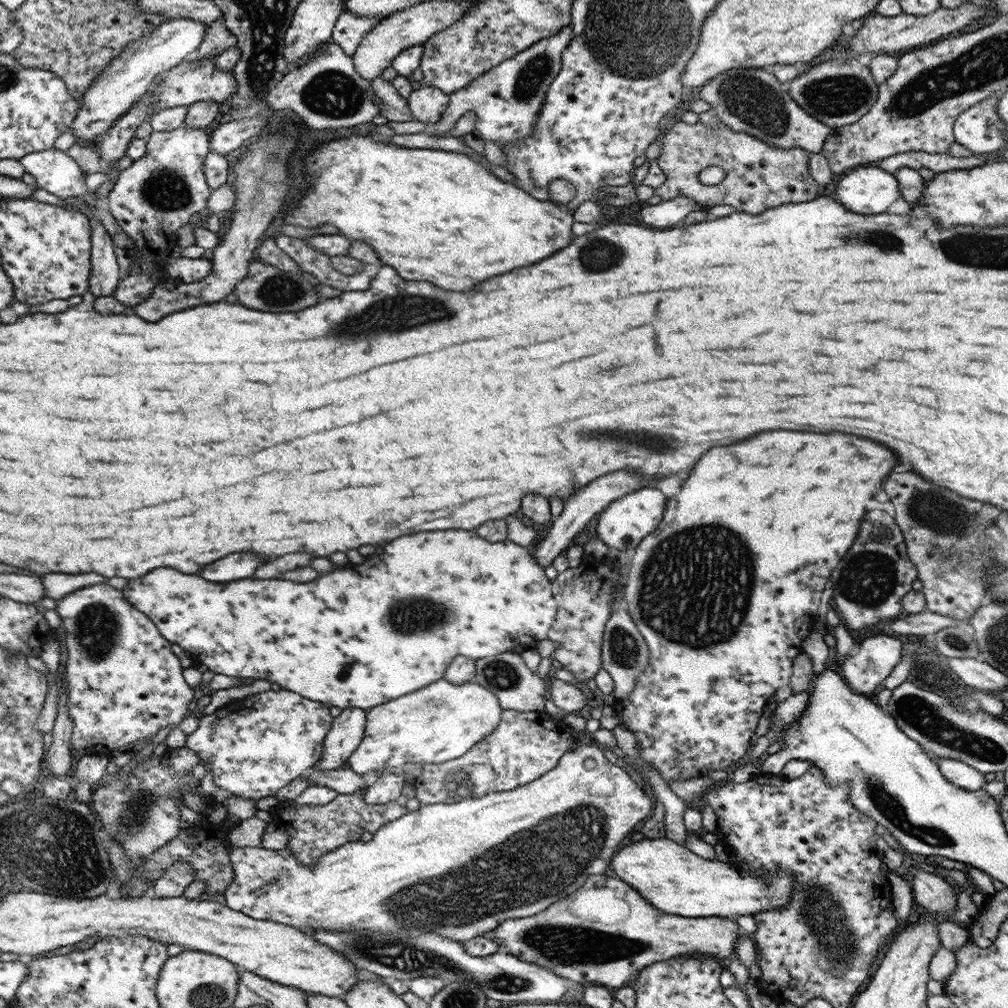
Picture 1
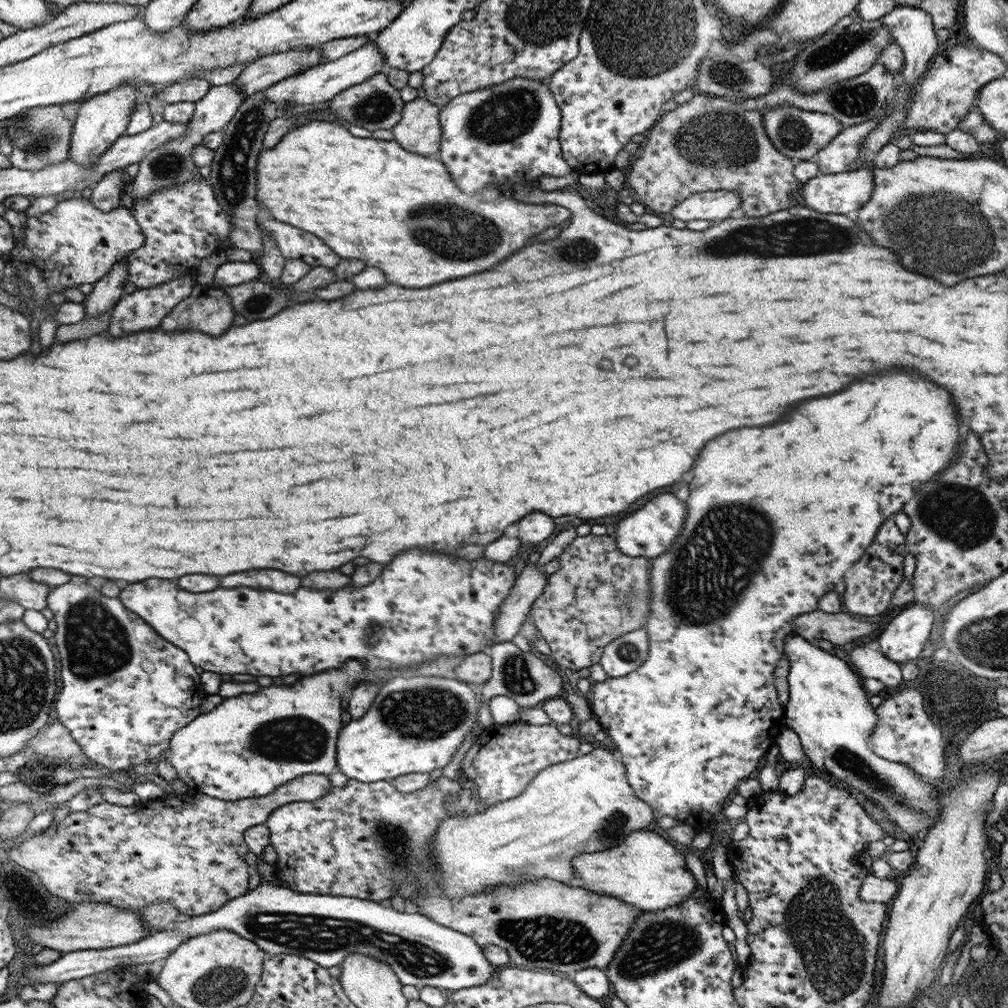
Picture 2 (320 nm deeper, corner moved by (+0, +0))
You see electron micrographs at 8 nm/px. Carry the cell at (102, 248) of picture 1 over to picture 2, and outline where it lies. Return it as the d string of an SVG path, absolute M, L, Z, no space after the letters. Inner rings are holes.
M126 169L107 172L94 186L92 196L88 199L102 212L110 212L121 205L120 196L127 186L129 176Z

